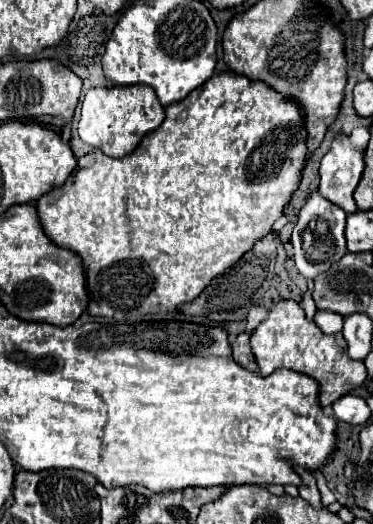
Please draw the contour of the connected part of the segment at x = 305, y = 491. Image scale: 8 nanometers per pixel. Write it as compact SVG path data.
M302 466L296 468L296 474L298 474L300 480L302 480L302 486L298 488L300 497L304 498L304 500L310 503L314 508L323 507L314 476L312 476L308 470L304 470Z

